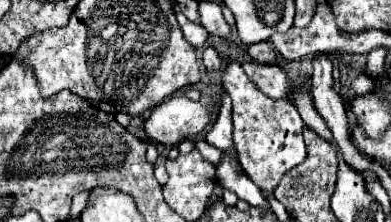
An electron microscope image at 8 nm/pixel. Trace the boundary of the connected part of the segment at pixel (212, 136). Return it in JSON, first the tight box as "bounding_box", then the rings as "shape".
{"bounding_box":[205,93,233,151],"shape":[[[223,93],[217,121],[215,121],[213,127],[207,131],[205,139],[207,139],[207,143],[211,143],[213,147],[225,151],[225,149],[233,147],[231,133],[233,133],[233,123],[231,123],[231,99],[227,97],[227,93]]]}

